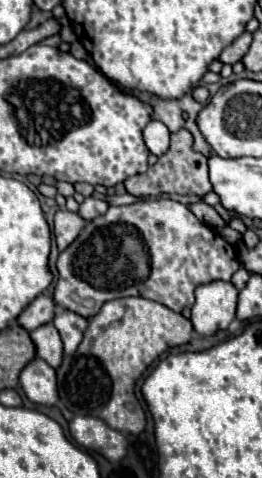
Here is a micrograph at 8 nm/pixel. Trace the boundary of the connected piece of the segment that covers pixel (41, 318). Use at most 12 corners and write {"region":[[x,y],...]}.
{"region":[[48,294],[34,298],[16,318],[34,330],[54,318],[56,302]]}

